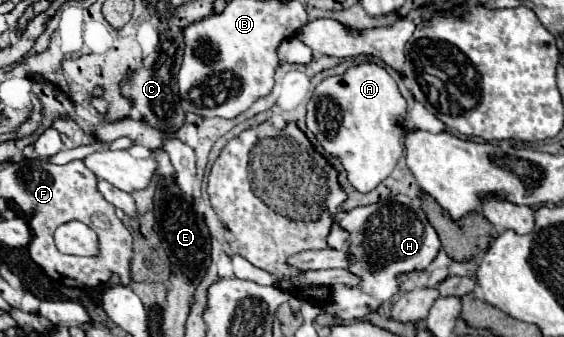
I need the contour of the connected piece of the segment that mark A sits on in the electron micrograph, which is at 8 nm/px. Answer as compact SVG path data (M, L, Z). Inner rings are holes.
M364 62L342 76L330 76L318 84L308 102L306 126L328 156L342 162L348 182L362 194L374 190L390 176L402 156L406 100L394 78L382 64Z

